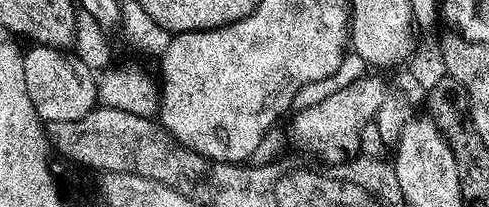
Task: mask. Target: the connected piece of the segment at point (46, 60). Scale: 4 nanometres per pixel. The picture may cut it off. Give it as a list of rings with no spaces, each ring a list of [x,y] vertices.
[[[33,45],[30,48],[30,51],[26,50],[21,56],[23,61],[23,81],[27,87],[29,106],[38,113],[41,121],[46,124],[58,123],[59,121],[79,121],[86,113],[98,106],[99,83],[94,72],[89,70],[87,65],[81,63],[72,54],[55,47]]]

